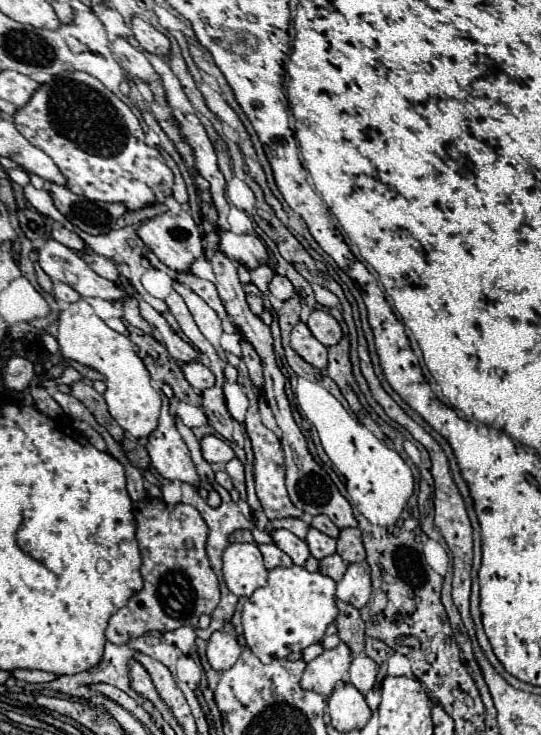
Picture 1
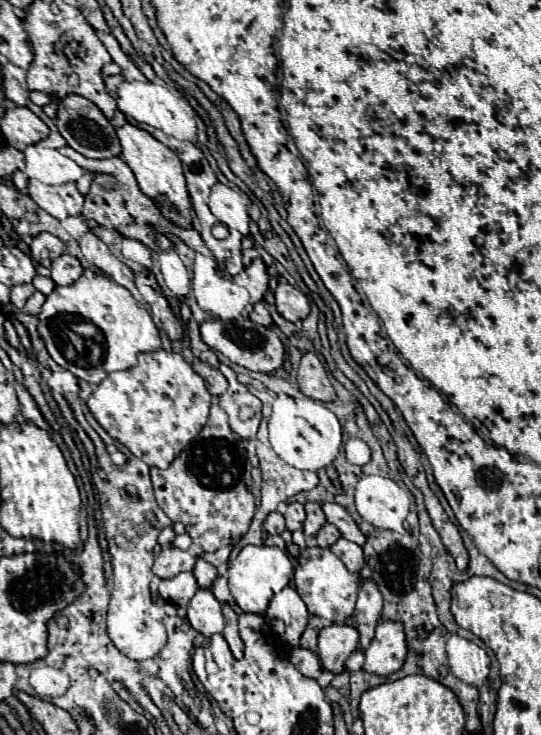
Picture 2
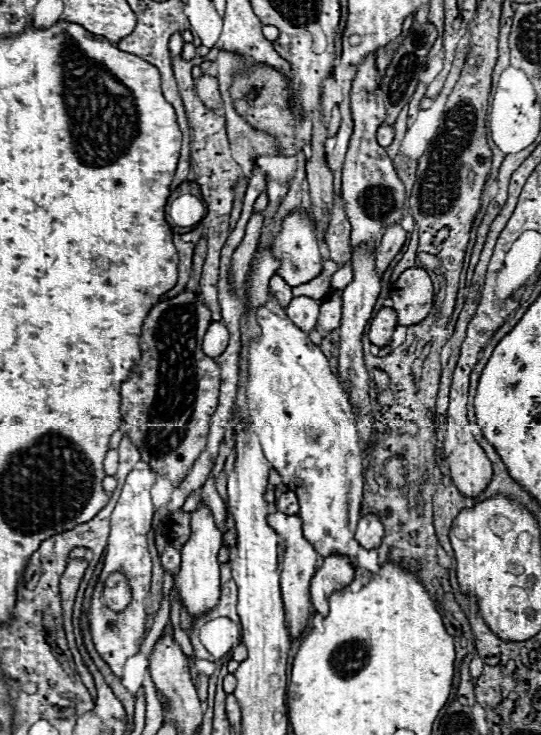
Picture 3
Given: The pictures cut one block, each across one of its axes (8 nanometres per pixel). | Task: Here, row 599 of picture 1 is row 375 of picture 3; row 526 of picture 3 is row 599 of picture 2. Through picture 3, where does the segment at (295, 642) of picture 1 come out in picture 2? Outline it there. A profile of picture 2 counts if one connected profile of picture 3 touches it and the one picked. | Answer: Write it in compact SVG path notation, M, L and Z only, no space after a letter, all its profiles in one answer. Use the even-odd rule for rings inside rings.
M316 546L316 548L306 548L300 552L294 584L312 616L324 618L332 624L344 624L352 616L356 594L358 594L358 582L350 576L350 572L340 562L340 558L334 556L328 548L322 550Z

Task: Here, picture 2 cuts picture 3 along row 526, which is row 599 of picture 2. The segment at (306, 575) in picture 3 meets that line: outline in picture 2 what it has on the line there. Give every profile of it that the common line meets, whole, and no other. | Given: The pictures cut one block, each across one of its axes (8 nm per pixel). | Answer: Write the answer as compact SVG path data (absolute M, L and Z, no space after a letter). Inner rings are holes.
M288 586L280 594L274 596L274 604L268 606L266 618L284 620L284 624L286 624L284 640L290 646L298 646L300 636L308 624L308 610L306 610L306 604L302 602L300 594L292 586Z

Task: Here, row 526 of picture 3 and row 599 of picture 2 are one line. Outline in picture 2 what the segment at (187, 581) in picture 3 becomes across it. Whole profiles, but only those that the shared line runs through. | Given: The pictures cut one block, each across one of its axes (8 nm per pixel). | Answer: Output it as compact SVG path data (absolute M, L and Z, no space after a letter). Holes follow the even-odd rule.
M198 590L188 604L188 622L204 636L212 636L224 630L222 606L210 590Z

